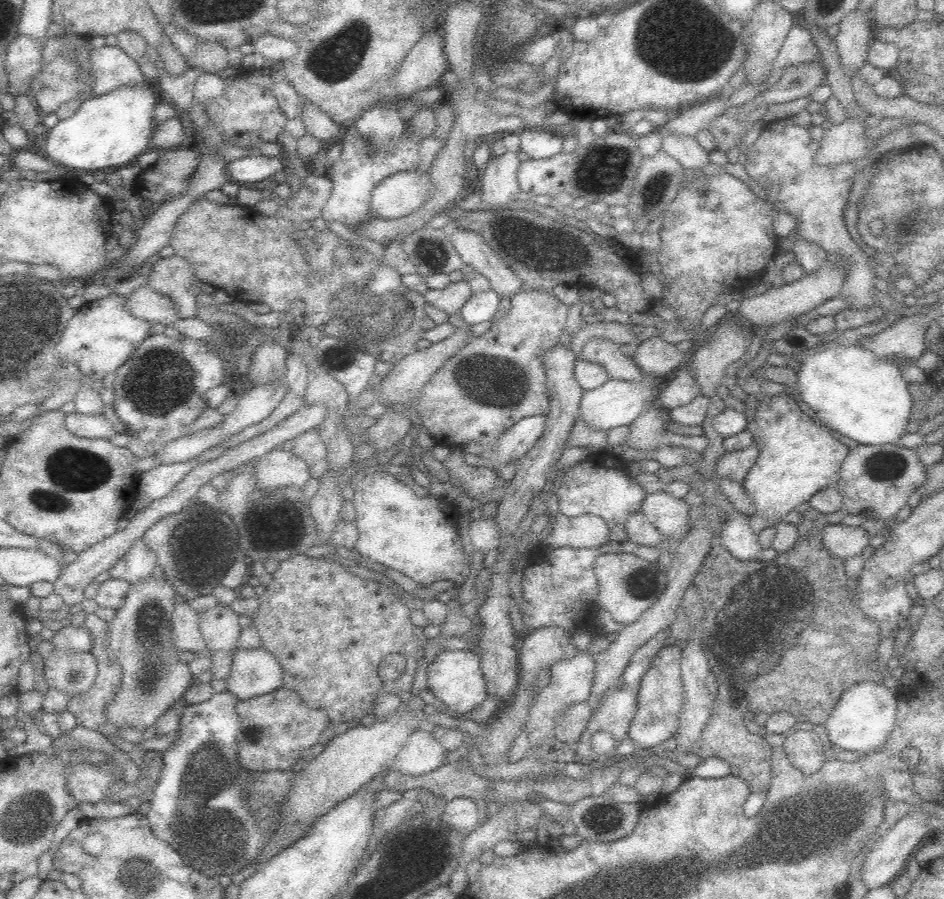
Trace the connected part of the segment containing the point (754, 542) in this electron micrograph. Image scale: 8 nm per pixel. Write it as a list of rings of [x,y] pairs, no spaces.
[[[734,512],[725,520],[721,531],[721,546],[729,555],[740,561],[755,561],[762,558],[759,536],[750,527],[751,516]]]

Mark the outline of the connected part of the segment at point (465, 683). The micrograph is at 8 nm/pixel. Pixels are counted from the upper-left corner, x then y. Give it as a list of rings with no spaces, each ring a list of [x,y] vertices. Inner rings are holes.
[[[442,650],[427,667],[427,689],[442,700],[448,710],[462,717],[468,714],[473,708],[482,704],[489,696],[486,679],[480,668],[480,657],[478,652],[459,650]]]

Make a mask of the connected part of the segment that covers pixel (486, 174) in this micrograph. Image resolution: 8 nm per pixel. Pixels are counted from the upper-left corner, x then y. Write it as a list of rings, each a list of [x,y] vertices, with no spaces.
[[[514,152],[492,156],[476,180],[481,189],[478,207],[494,210],[518,206],[516,198],[520,190],[516,172],[520,164]]]

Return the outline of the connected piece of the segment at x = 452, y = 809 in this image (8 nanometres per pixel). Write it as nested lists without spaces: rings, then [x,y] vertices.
[[[455,798],[444,804],[440,821],[442,825],[468,834],[482,823],[483,817],[478,813],[476,801],[469,798]]]

